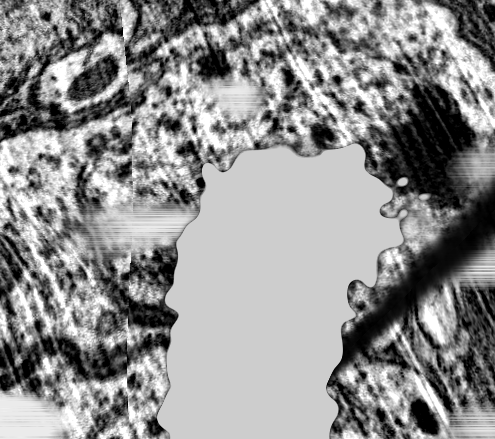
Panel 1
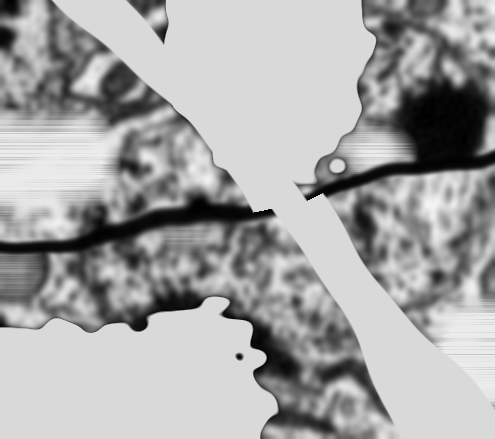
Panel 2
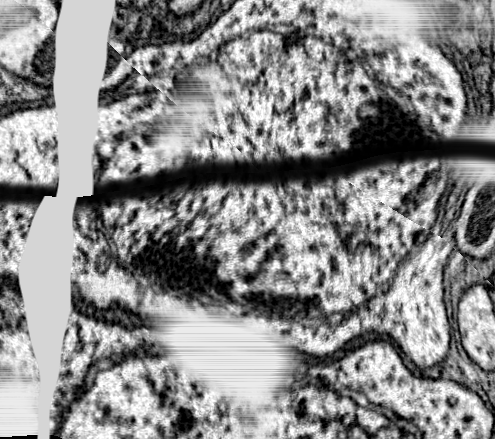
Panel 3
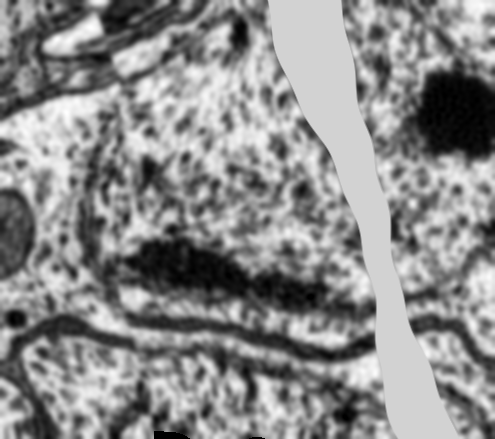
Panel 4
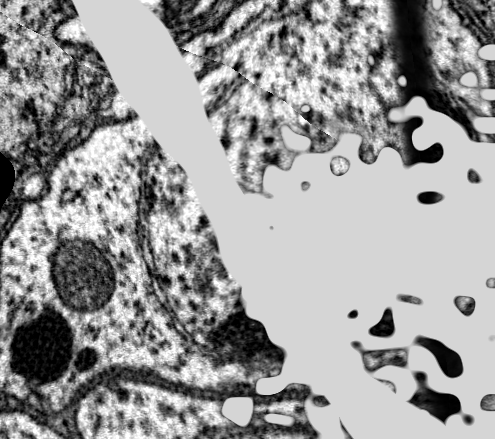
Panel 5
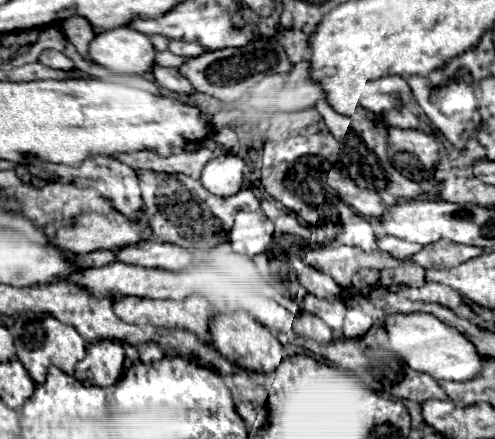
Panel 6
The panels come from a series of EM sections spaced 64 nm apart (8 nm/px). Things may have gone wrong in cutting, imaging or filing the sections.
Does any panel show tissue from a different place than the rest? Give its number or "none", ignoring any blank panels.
6

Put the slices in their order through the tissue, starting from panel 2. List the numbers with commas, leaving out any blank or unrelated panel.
2, 5, 4, 3, 1

